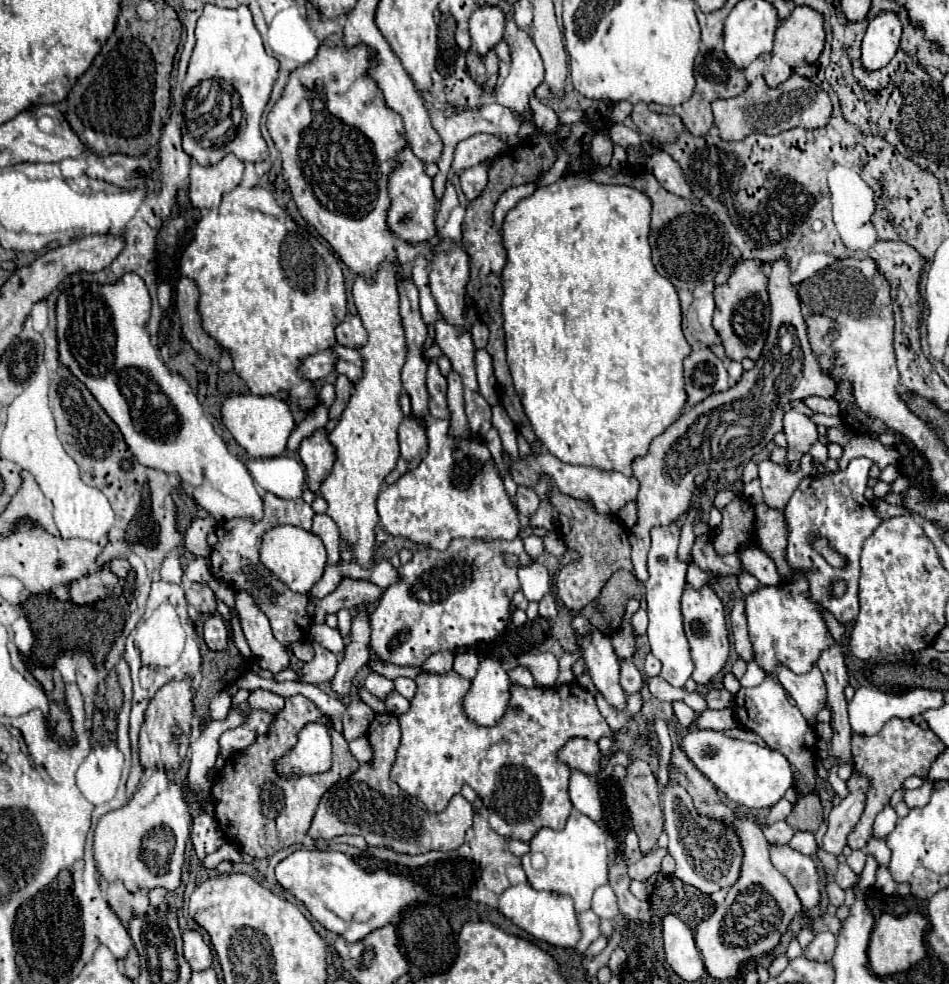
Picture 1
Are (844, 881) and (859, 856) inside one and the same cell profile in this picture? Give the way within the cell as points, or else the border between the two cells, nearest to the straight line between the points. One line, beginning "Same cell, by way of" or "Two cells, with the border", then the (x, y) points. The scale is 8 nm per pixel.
Two cells, with the border (844, 859), (844, 861), (851, 867), (851, 870), (853, 870), (853, 872), (855, 872), (855, 874), (859, 876)

